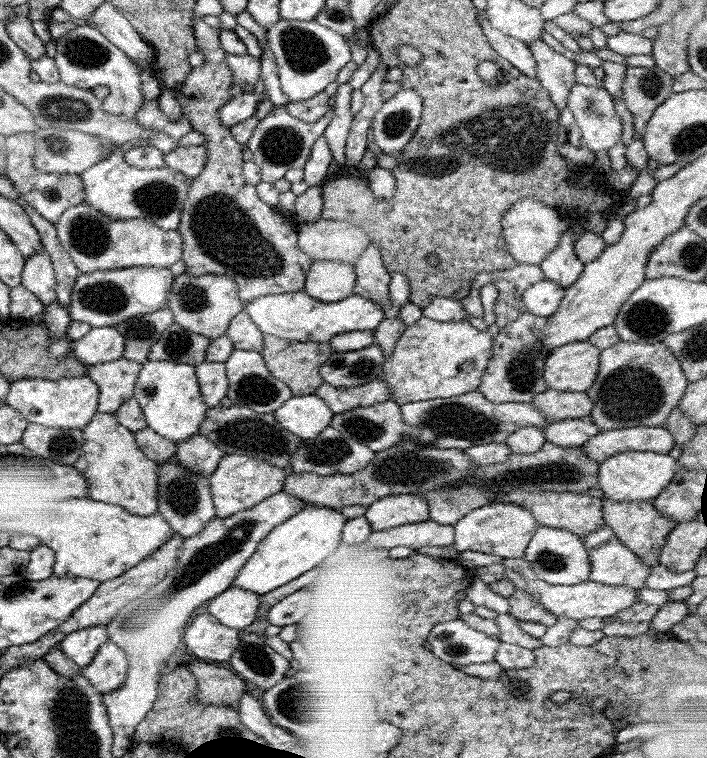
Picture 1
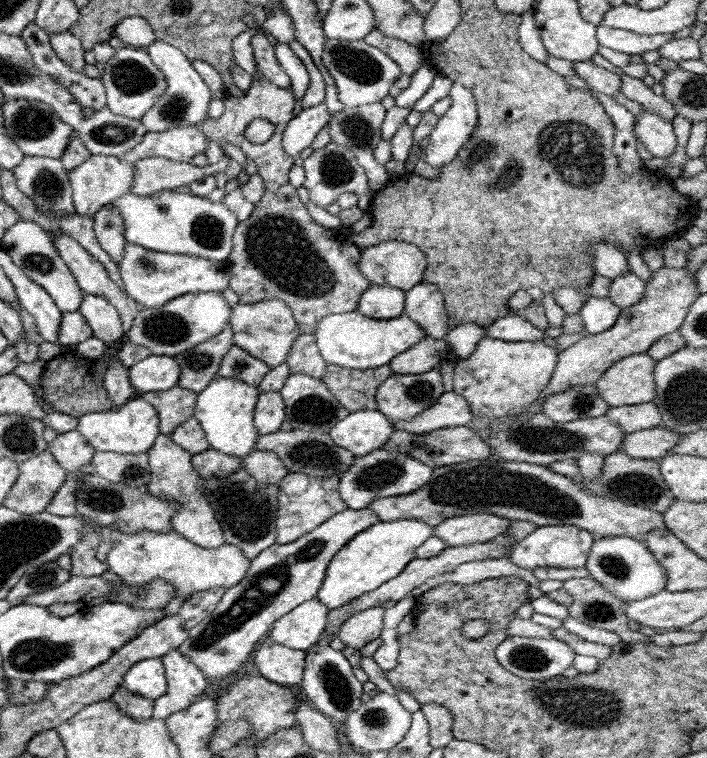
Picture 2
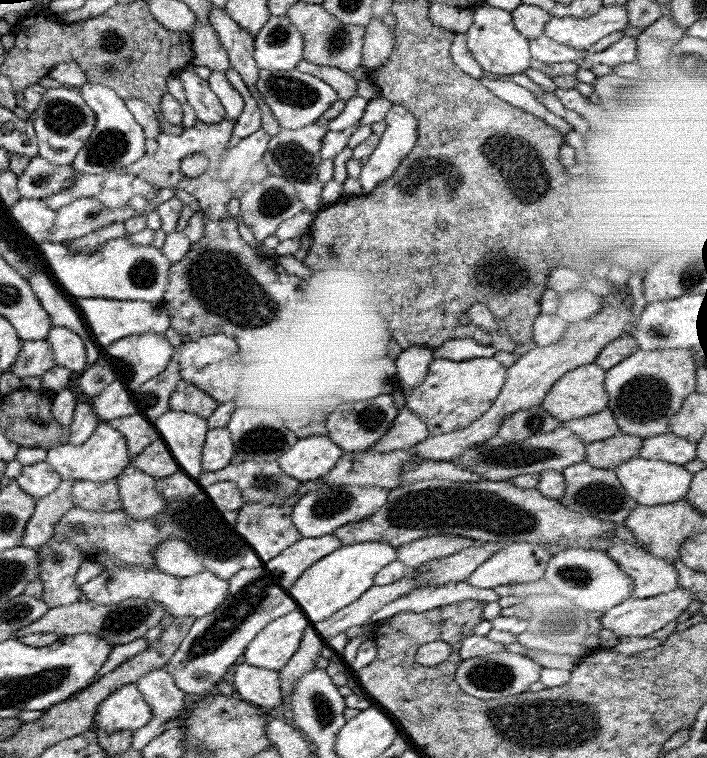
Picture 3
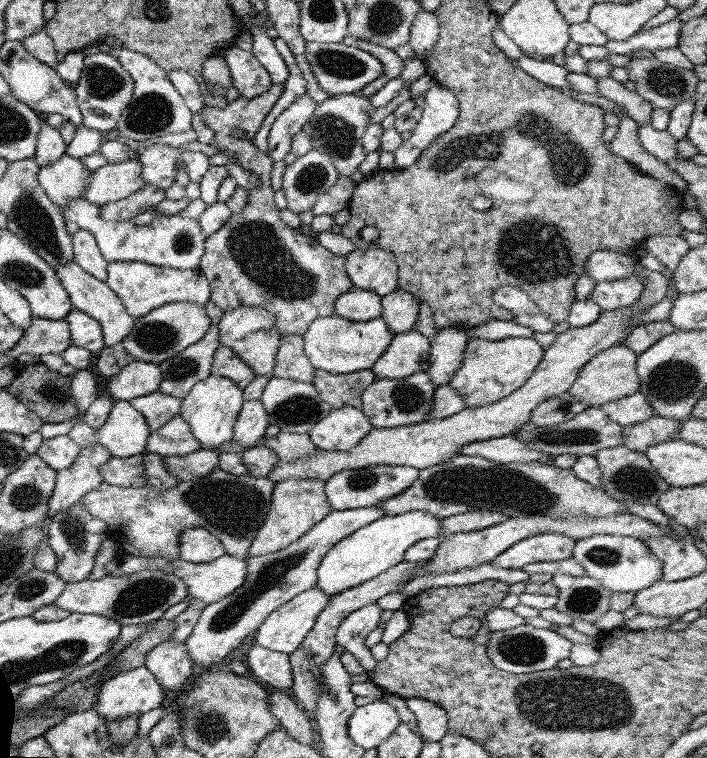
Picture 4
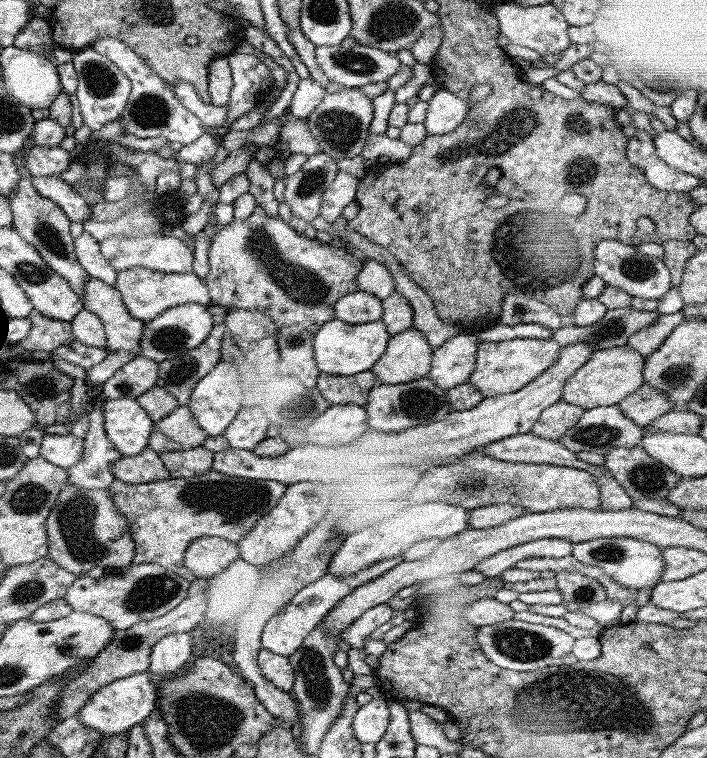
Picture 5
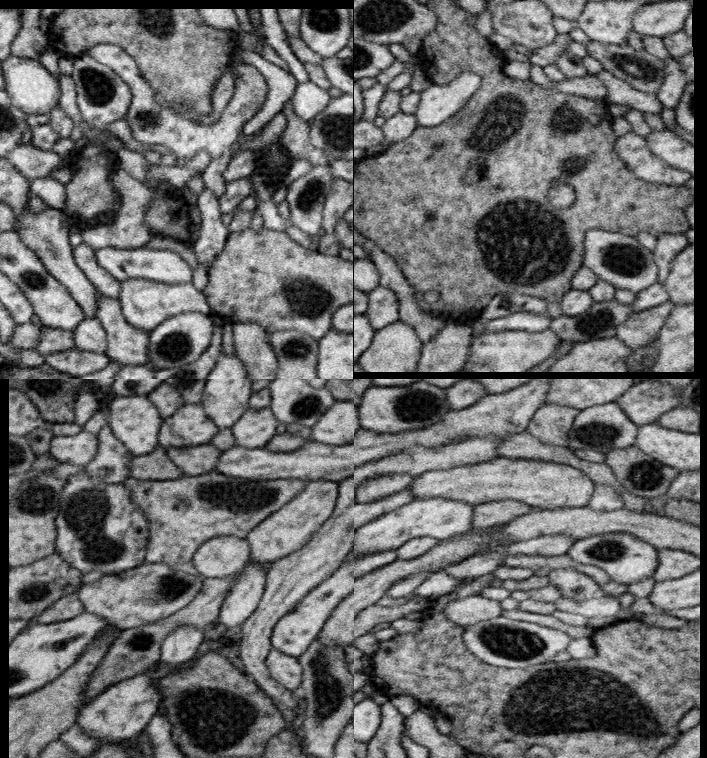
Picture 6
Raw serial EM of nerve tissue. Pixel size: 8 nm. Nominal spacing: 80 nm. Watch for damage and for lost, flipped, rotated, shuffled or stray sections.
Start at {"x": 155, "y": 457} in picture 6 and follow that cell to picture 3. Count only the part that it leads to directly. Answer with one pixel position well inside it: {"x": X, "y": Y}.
{"x": 99, "y": 497}

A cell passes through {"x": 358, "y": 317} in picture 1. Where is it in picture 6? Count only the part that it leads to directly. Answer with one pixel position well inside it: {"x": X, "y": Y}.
{"x": 344, "y": 359}

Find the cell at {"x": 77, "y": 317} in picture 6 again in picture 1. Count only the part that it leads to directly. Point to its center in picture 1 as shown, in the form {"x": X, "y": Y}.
{"x": 8, "y": 260}

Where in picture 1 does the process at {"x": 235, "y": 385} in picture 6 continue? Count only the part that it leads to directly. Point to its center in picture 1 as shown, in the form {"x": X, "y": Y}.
{"x": 169, "y": 394}

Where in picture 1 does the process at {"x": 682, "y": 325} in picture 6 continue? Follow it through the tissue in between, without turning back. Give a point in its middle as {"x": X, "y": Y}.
{"x": 637, "y": 384}

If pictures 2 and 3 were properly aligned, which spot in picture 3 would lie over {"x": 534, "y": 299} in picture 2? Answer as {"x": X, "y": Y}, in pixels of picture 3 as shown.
{"x": 479, "y": 316}

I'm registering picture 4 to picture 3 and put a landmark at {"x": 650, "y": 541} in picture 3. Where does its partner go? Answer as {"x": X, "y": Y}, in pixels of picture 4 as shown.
{"x": 676, "y": 527}

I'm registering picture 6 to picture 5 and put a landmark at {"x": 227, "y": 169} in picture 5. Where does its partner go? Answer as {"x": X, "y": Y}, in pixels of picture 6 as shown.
{"x": 226, "y": 177}

